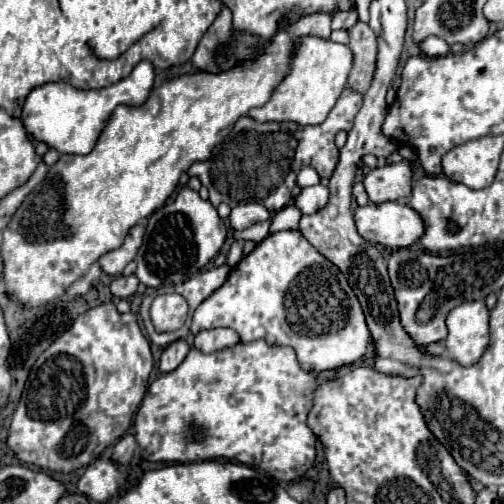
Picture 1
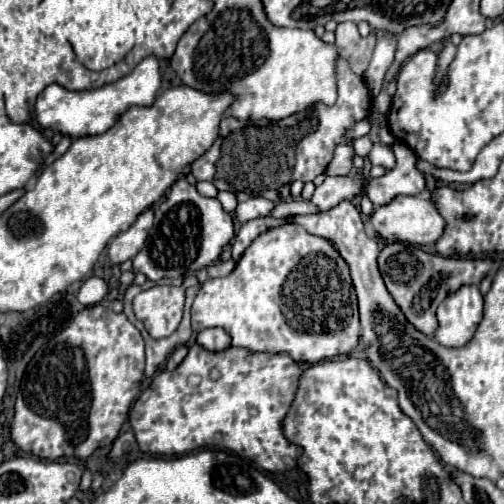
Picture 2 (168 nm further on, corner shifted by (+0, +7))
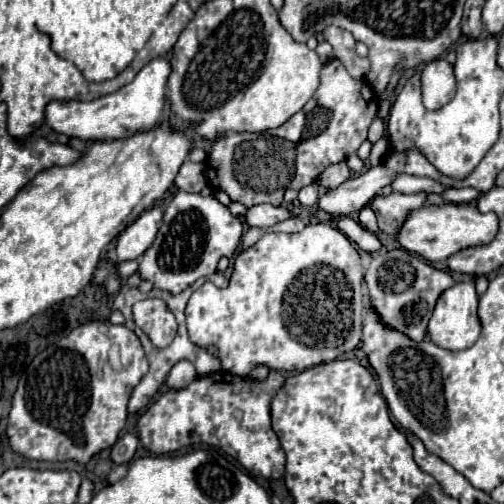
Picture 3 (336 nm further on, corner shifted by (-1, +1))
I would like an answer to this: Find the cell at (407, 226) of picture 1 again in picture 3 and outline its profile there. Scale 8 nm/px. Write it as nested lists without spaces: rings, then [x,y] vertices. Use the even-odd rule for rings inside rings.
[[[445,203],[439,207],[431,205],[431,207],[421,207],[411,211],[397,239],[403,249],[421,255],[427,261],[437,263],[449,259],[461,249],[491,243],[497,231],[499,231],[499,217],[495,213],[481,213],[477,205],[471,203]]]

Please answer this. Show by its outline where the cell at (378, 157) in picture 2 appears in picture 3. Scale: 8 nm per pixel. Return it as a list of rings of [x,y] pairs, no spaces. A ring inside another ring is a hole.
[[[399,175],[391,187],[397,191],[397,193],[443,193],[447,189],[447,185],[443,183],[435,183],[433,179],[427,179],[427,177],[413,177],[413,175]]]

